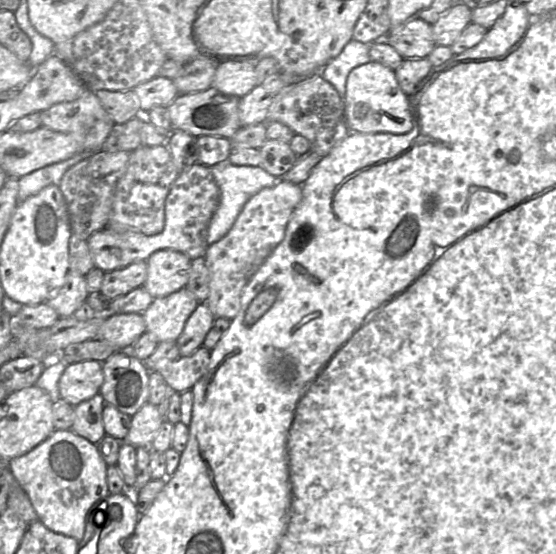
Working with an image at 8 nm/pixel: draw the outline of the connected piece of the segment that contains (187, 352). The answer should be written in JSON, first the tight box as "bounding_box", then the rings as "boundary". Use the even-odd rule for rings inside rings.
{"bounding_box":[178,303,215,357],"boundary":[[[199,303],[185,323],[178,339],[179,354],[181,357],[190,356],[203,346],[207,333],[213,326],[215,317],[206,303]]]}

